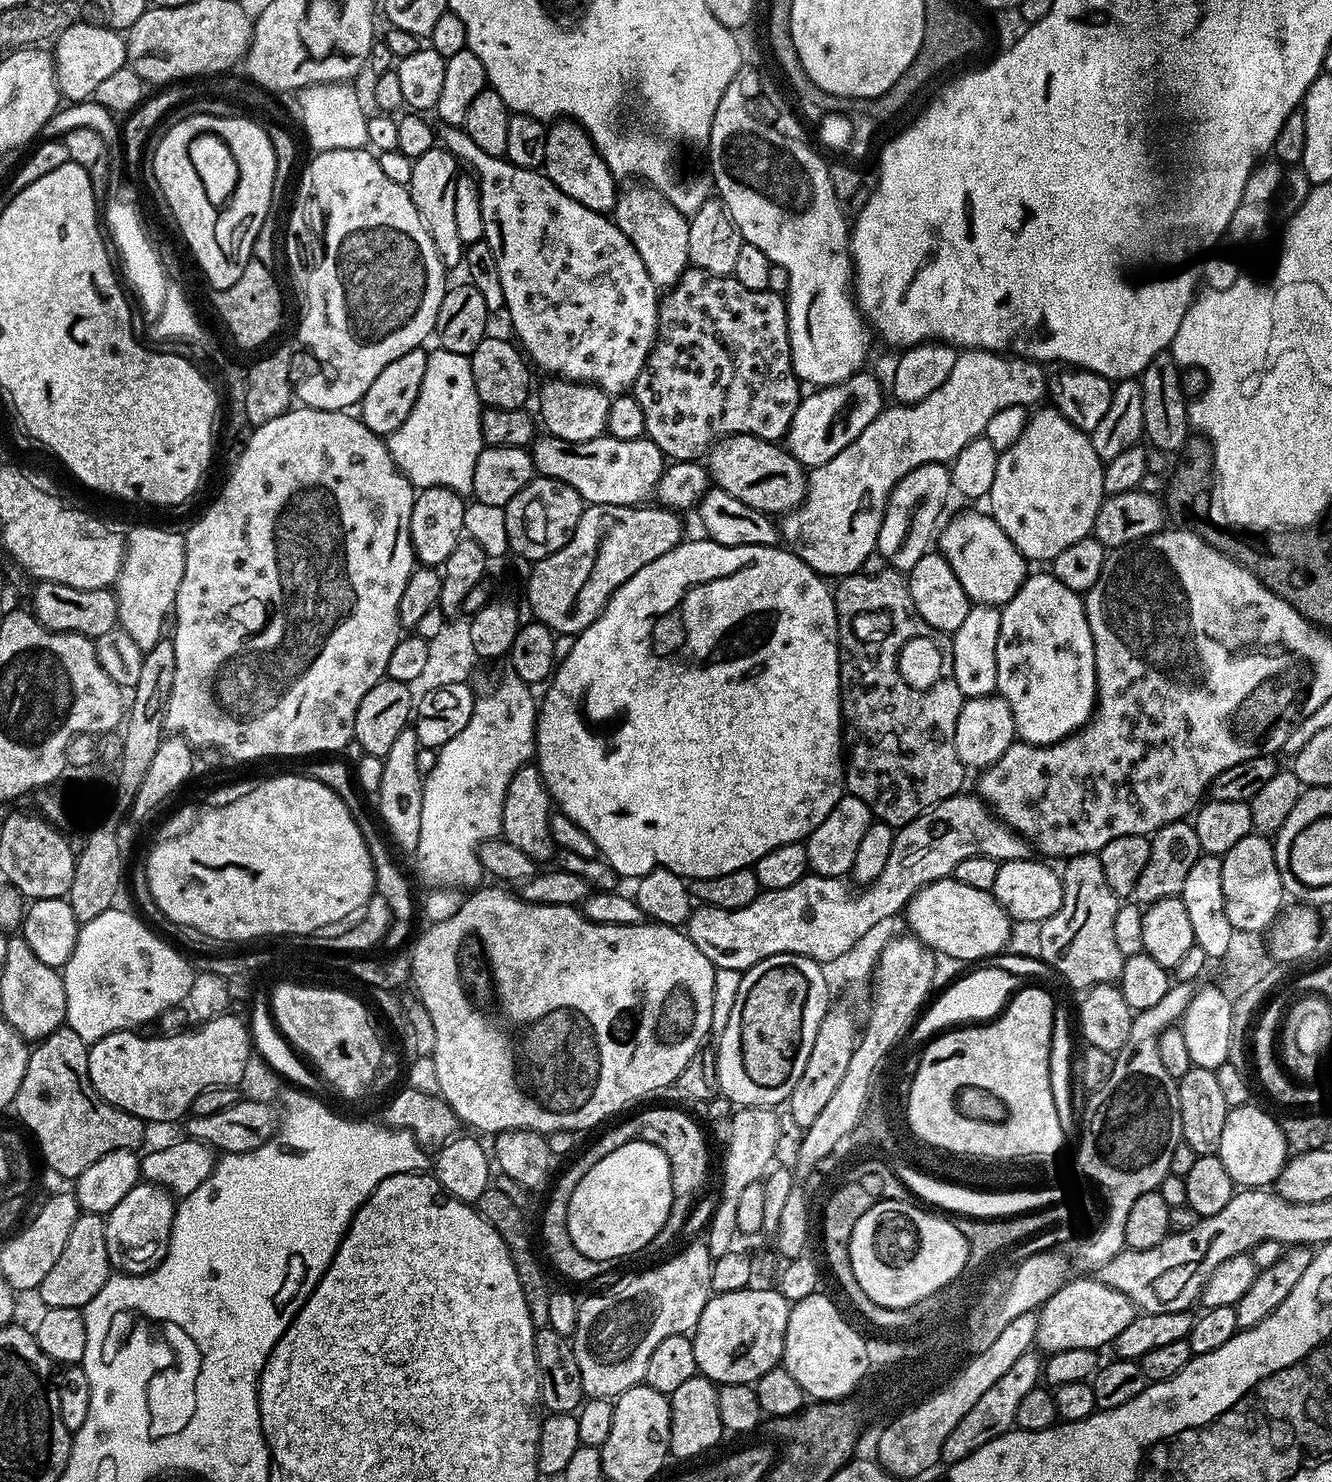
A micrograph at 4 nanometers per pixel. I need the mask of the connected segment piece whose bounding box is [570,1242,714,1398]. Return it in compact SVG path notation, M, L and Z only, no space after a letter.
M707 1243L688 1244L665 1264L626 1281L621 1288L616 1288L613 1292L604 1292L601 1296L588 1296L580 1300L576 1330L570 1339L574 1354L578 1358L578 1370L582 1370L585 1397L615 1398L626 1390L635 1388L643 1381L646 1362L650 1362L650 1354L654 1354L658 1342L671 1336L683 1336L695 1329L698 1318L702 1318L702 1310L709 1296L713 1295L710 1286L713 1259L708 1252Z

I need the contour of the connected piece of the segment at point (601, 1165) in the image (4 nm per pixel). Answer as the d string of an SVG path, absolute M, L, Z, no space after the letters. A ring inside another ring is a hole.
M631 1140L618 1150L606 1154L602 1162L594 1162L586 1174L582 1174L582 1182L574 1186L574 1194L570 1194L570 1206L566 1210L566 1226L570 1228L570 1239L586 1258L618 1262L623 1256L632 1256L635 1252L645 1251L656 1234L662 1230L673 1213L672 1175L670 1162L658 1146L645 1140Z

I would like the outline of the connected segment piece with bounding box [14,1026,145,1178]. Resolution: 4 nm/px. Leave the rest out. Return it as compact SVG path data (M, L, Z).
M61 1026L39 1041L28 1053L26 1074L22 1078L22 1086L18 1086L18 1094L14 1101L14 1109L20 1115L20 1120L32 1131L44 1160L60 1176L75 1178L86 1170L102 1154L110 1154L112 1150L123 1148L139 1149L143 1142L145 1121L139 1120L134 1114L124 1112L120 1108L108 1104L94 1090L88 1073L88 1045L85 1040L78 1038L74 1030Z

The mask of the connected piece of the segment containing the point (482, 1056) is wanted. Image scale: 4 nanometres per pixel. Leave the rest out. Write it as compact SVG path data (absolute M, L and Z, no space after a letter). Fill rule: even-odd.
M480 886L471 893L463 901L461 908L452 918L436 923L429 923L425 932L416 940L416 945L410 949L411 957L411 983L416 983L415 995L423 1004L430 1020L434 1026L434 1042L433 1052L431 1054L434 1062L434 1070L438 1070L438 1086L439 1097L445 1100L450 1106L450 1110L454 1110L454 1114L459 1118L461 1125L469 1124L477 1133L489 1132L495 1134L497 1132L513 1132L514 1130L526 1130L527 1132L538 1132L547 1134L549 1132L557 1132L558 1130L566 1130L577 1134L583 1133L583 1128L592 1128L595 1124L600 1124L603 1120L611 1118L615 1112L623 1110L627 1104L632 1104L635 1100L640 1100L643 1096L648 1096L651 1092L656 1092L659 1088L668 1088L677 1083L682 1074L682 1070L686 1070L686 1062L690 1062L690 1058L694 1058L694 1054L700 1049L701 1044L709 1039L712 1032L712 1015L714 1014L714 974L718 970L715 964L710 962L710 958L706 958L706 954L702 954L702 950L698 950L698 946L694 946L694 942L690 942L687 931L680 928L671 928L665 924L654 924L645 922L643 924L635 924L634 926L606 926L605 924L595 924L586 919L583 911L571 908L570 906L550 906L549 904L532 904L528 900L521 898L515 891L507 892L507 887L496 886L500 888L486 888Z

